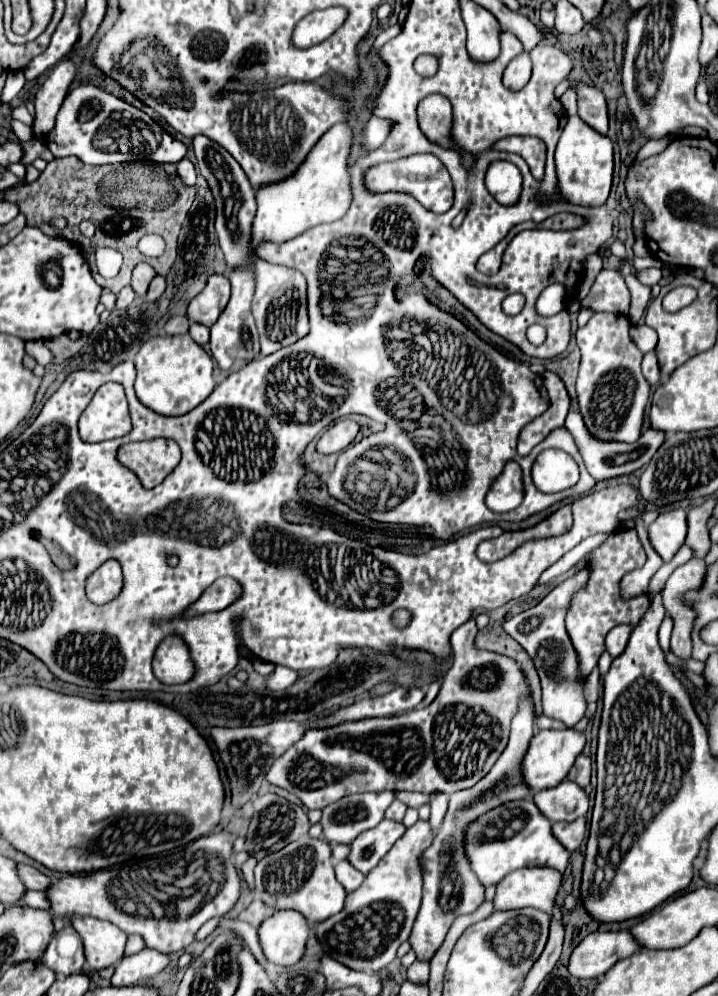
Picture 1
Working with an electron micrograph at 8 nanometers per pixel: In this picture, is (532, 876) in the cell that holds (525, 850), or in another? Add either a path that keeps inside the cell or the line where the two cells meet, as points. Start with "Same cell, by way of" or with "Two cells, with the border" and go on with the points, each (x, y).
Two cells, with the border (504, 878), (508, 876), (508, 873), (513, 873), (518, 869), (529, 866), (549, 866), (549, 868), (557, 869), (557, 872), (560, 872)

